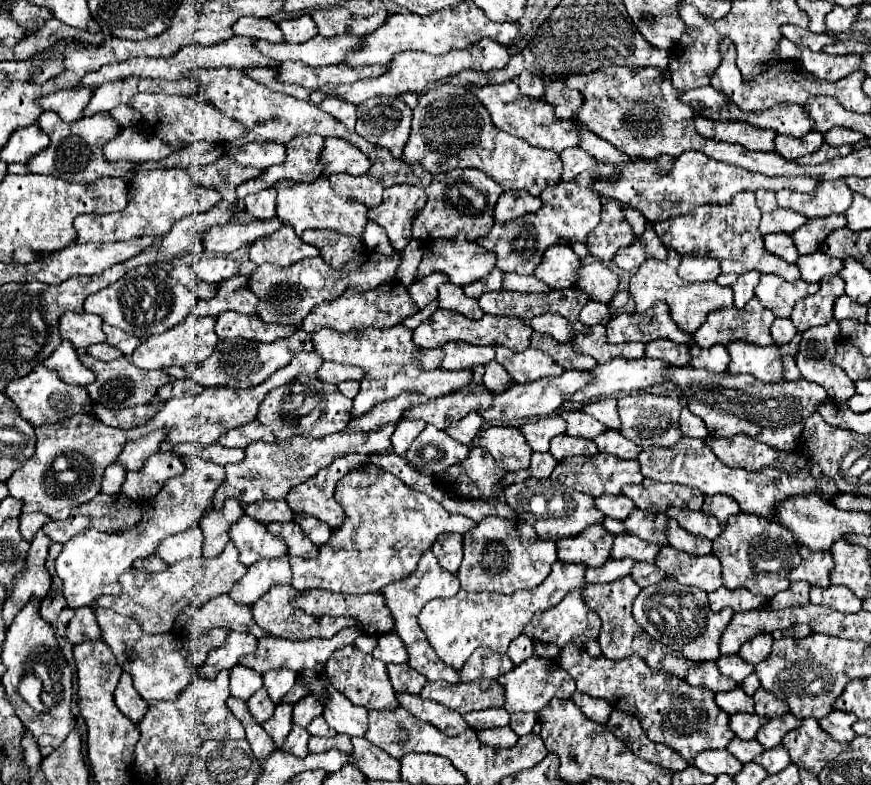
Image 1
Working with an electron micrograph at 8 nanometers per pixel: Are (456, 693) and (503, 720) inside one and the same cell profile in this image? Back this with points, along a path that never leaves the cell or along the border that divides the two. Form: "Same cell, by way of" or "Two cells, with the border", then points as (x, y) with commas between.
Two cells, with the border (463, 715), (468, 714), (469, 712), (486, 710), (487, 708), (504, 707)

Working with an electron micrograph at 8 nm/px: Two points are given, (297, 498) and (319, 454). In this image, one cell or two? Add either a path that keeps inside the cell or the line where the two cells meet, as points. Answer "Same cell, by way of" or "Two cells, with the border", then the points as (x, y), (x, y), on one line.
Two cells, with the border (285, 499), (288, 491), (293, 486), (306, 482), (306, 479), (315, 476), (321, 468), (330, 466), (337, 458), (354, 453), (370, 457)

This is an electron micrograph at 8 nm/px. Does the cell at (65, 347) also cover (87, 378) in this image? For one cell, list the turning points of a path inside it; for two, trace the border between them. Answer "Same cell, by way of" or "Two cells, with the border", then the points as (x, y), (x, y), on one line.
Same cell, by way of (73, 366)

